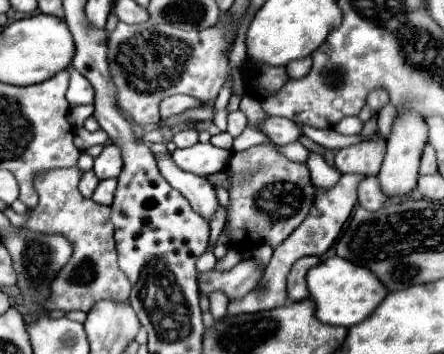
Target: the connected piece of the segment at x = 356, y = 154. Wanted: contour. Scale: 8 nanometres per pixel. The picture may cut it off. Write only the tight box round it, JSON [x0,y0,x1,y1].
[336,139,386,175]

